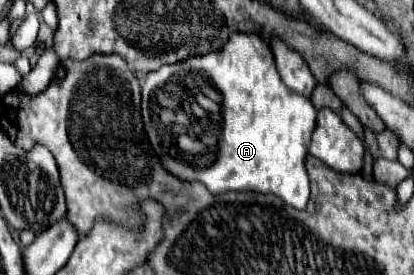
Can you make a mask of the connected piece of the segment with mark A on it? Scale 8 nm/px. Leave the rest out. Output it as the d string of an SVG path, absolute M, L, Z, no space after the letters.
M234 33L220 51L202 57L190 57L182 63L164 65L158 71L148 73L142 83L140 113L144 131L150 131L148 141L152 151L158 157L170 157L170 173L174 177L184 181L202 181L214 195L228 191L272 193L294 209L306 209L310 198L310 181L304 169L304 155L308 153L316 109L306 97L290 91L282 83L274 65L274 57L258 35Z

